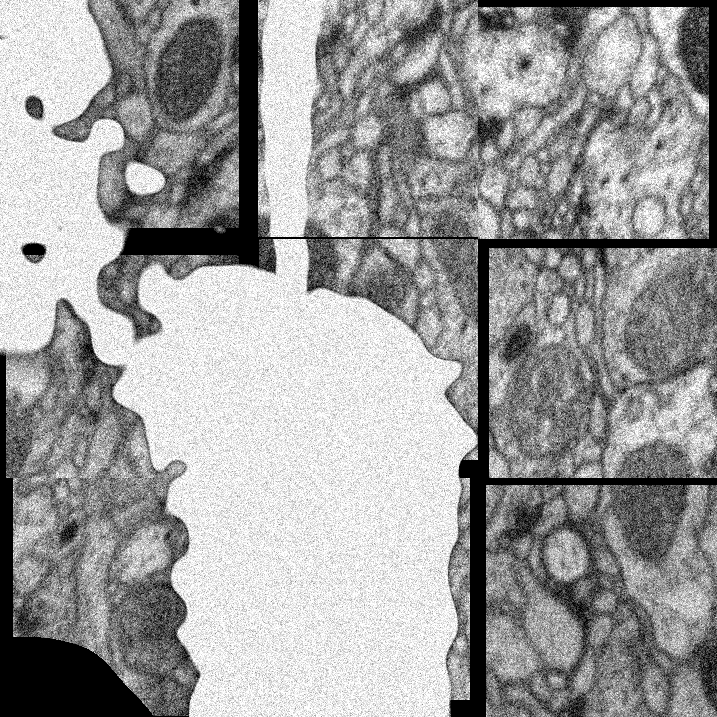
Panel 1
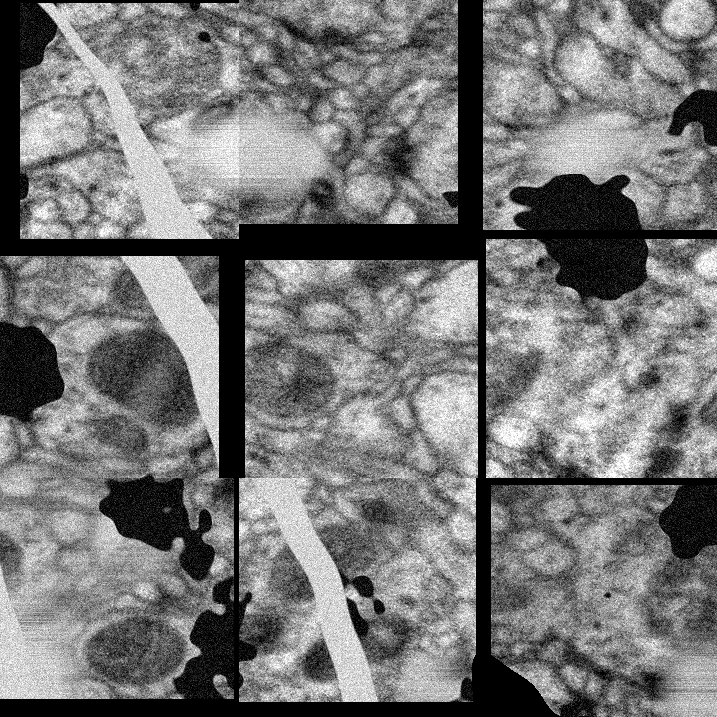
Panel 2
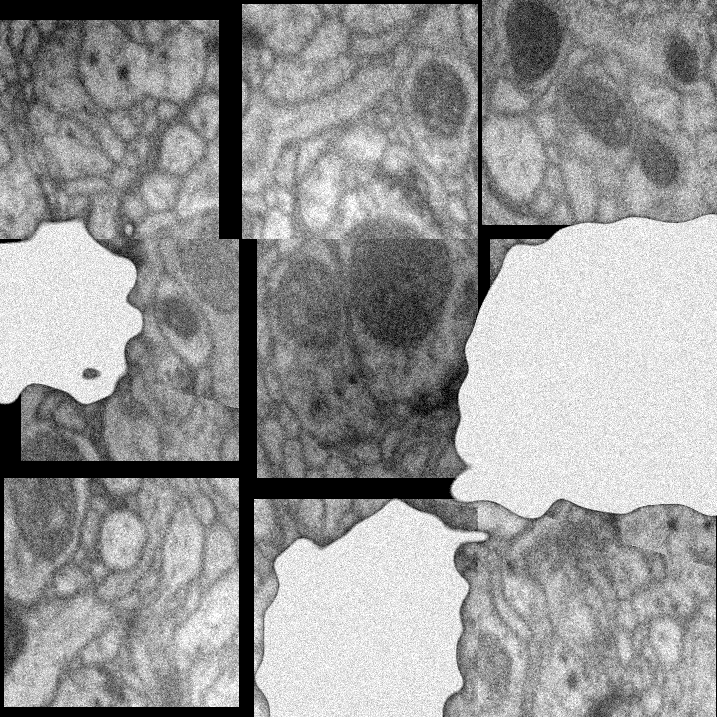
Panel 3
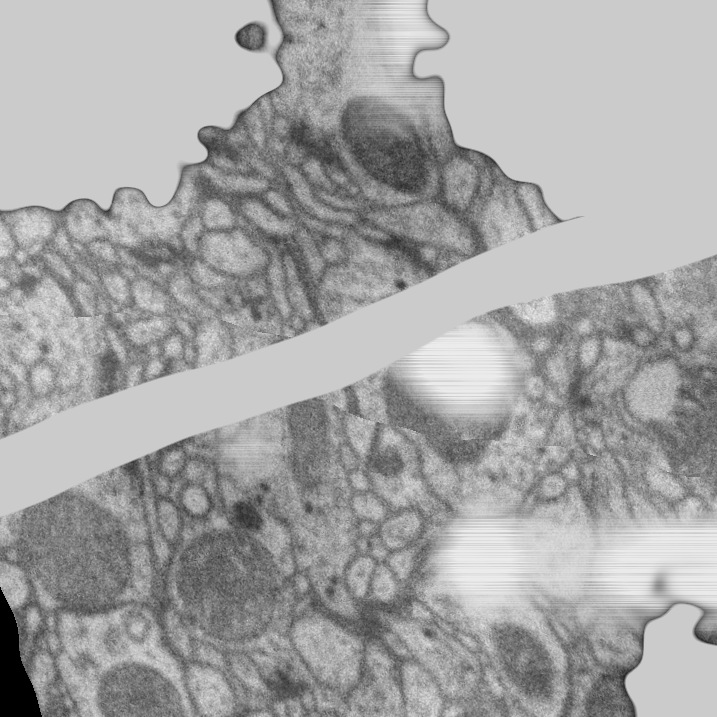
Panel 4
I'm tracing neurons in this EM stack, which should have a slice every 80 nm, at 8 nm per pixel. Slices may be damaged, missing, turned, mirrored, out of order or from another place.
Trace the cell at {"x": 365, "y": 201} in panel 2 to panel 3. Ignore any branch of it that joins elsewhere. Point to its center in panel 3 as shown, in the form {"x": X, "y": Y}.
{"x": 181, "y": 149}

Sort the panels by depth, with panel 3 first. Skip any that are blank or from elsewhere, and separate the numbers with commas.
3, 2, 1, 4

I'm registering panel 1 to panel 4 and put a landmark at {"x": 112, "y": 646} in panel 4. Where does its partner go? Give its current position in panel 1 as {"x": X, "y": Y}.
{"x": 662, "y": 423}

